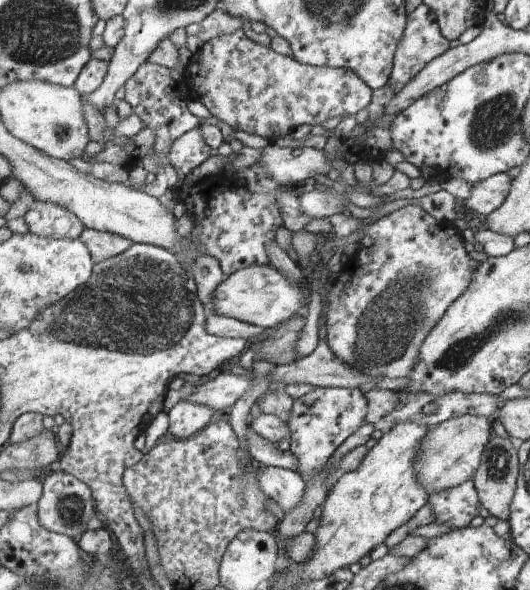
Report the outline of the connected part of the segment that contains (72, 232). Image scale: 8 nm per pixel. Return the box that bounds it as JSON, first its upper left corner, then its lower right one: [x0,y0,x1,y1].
[23,201,86,240]

